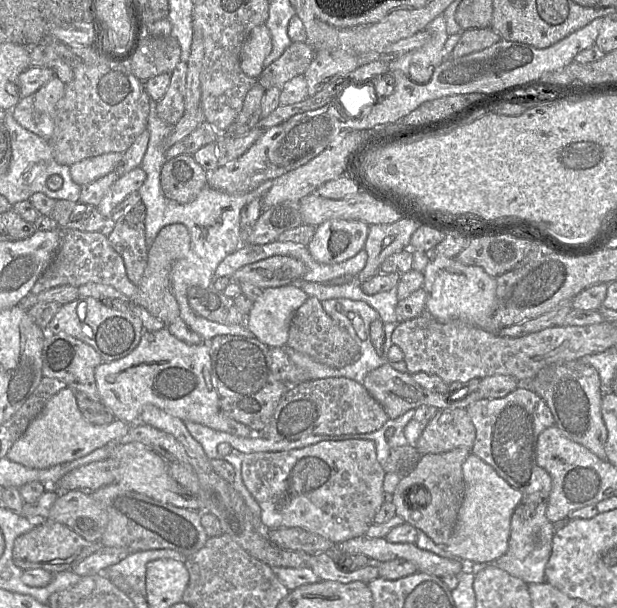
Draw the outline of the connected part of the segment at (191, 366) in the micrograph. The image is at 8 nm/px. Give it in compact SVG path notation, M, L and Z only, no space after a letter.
M167 326L157 331L144 330L139 344L127 356L102 362L95 369L99 401L128 425L139 422L142 408L152 404L183 421L193 421L238 437L255 433L226 415L221 407L213 378L208 342L191 345L170 333Z

